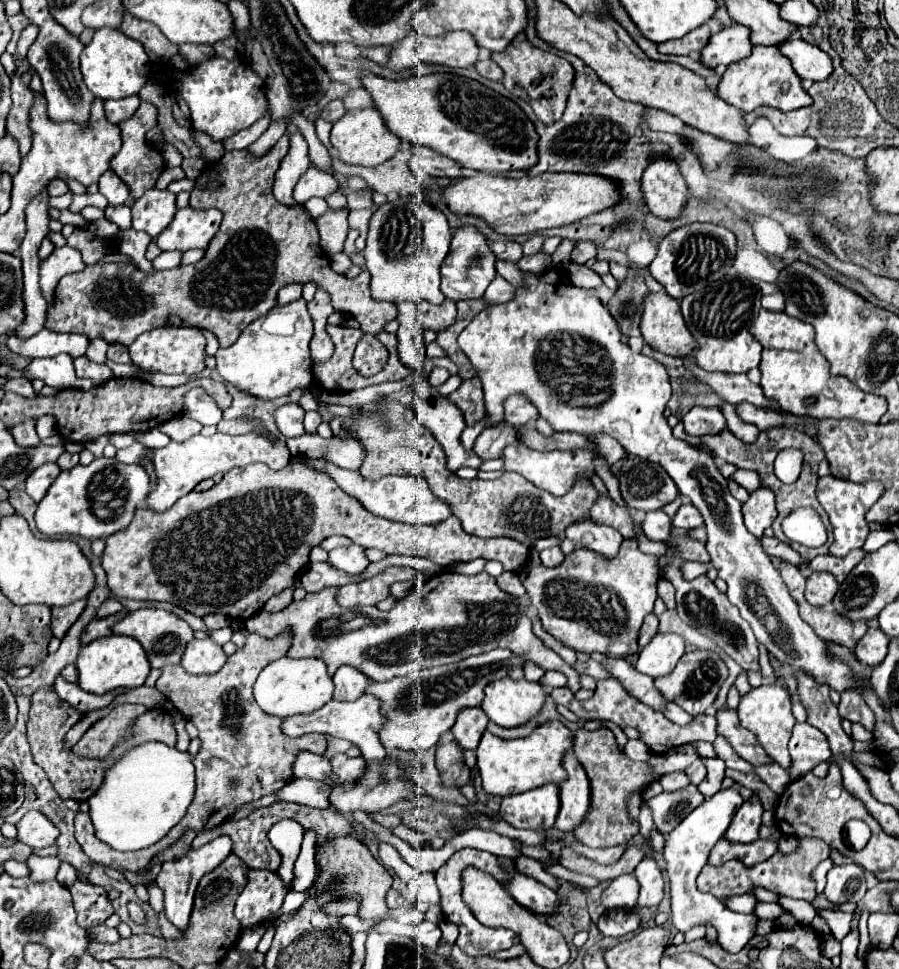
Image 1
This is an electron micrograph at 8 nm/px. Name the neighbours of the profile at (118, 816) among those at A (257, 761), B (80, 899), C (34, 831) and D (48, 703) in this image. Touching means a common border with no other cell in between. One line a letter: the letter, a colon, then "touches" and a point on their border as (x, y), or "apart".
A: touches (158, 839)
B: apart
C: apart
D: touches (103, 780)

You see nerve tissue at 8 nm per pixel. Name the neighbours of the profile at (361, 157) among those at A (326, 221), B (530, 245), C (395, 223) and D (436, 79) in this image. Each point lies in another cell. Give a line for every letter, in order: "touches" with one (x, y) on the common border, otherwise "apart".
A: apart
B: apart
C: apart
D: touches (386, 125)

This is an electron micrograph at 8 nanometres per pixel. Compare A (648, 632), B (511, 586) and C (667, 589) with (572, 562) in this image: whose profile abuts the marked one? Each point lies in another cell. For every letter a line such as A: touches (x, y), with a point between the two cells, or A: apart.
A: touches (640, 629)
B: touches (522, 583)
C: touches (656, 587)

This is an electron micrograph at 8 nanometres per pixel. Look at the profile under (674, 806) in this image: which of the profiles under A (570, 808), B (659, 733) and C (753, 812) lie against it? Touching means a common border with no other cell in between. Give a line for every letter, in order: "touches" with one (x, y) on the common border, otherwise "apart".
A: apart
B: apart
C: apart

